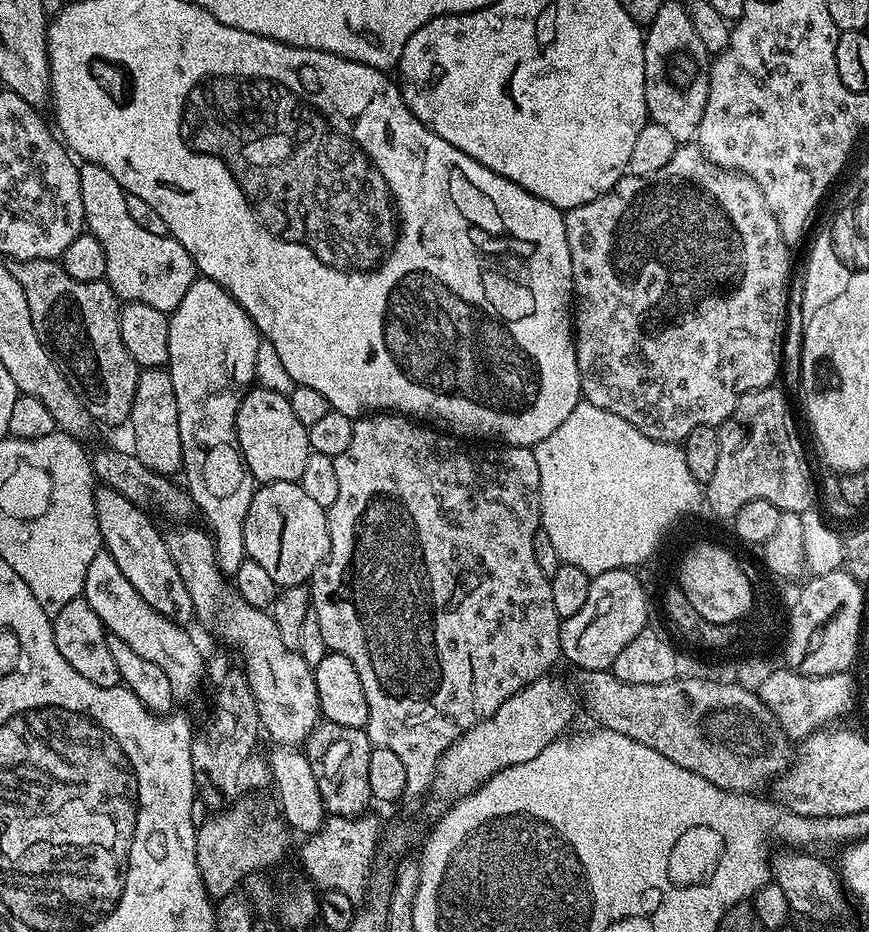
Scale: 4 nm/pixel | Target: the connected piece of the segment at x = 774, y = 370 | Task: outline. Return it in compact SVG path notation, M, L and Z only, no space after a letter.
M684 142L677 147L674 158L662 166L662 170L654 170L654 174L645 176L633 176L625 174L620 181L606 194L594 198L594 202L586 202L577 208L570 208L564 212L564 225L566 226L566 242L570 246L570 266L572 267L572 290L574 293L574 335L576 338L576 357L578 358L578 374L580 375L580 394L587 403L594 406L602 406L610 410L610 414L618 414L618 418L626 418L630 426L642 430L655 440L661 440L667 444L675 444L684 441L695 428L716 428L734 414L734 406L738 406L738 398L742 394L754 391L755 388L771 388L777 383L782 372L782 349L784 346L784 333L788 323L788 290L790 287L790 271L788 272L788 252L790 245L782 238L782 230L778 230L778 222L762 194L762 190L749 176L740 172L731 172L728 168L720 168L717 164L711 164L704 159L704 151L692 142Z

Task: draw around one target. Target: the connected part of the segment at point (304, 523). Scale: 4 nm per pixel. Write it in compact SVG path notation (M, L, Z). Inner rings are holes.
M299 482L260 484L246 514L244 550L247 559L265 568L280 588L307 585L330 550L327 511L307 496Z

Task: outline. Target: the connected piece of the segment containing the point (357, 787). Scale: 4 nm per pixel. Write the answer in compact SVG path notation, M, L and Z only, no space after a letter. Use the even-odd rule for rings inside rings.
M321 719L303 745L310 770L318 781L324 810L328 816L362 816L373 803L370 794L370 754L374 745L364 728L338 726L338 722Z

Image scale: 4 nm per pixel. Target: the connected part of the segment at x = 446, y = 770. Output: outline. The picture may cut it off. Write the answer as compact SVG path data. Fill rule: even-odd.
M545 674L530 682L518 690L518 694L506 698L490 718L462 733L442 754L432 792L447 802L455 802L461 796L470 795L503 768L530 762L530 758L538 758L546 746L561 739L569 731L567 728L576 716L576 708L578 712L578 700L573 689L571 692L562 681L552 678Z

